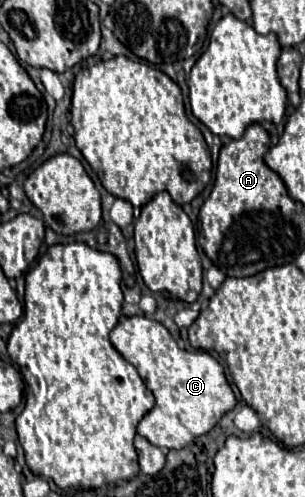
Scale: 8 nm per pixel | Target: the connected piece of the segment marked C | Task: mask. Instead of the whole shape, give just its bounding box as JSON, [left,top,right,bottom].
[111,315,235,449]

